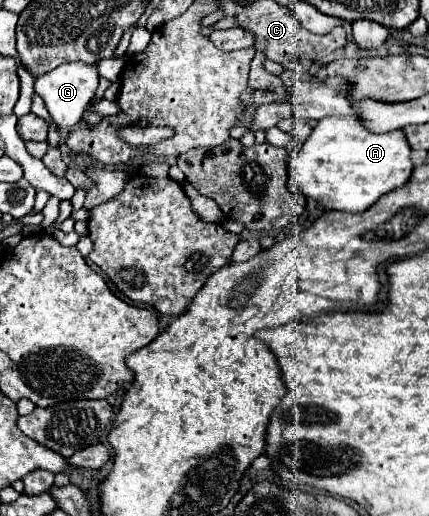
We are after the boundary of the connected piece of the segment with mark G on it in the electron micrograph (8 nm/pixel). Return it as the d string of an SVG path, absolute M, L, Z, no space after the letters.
M72 61L72 63L64 63L40 77L34 79L34 91L44 99L46 109L50 111L54 123L64 129L64 127L72 127L82 119L84 107L90 103L94 91L98 87L98 69L96 65L88 65L82 61Z

